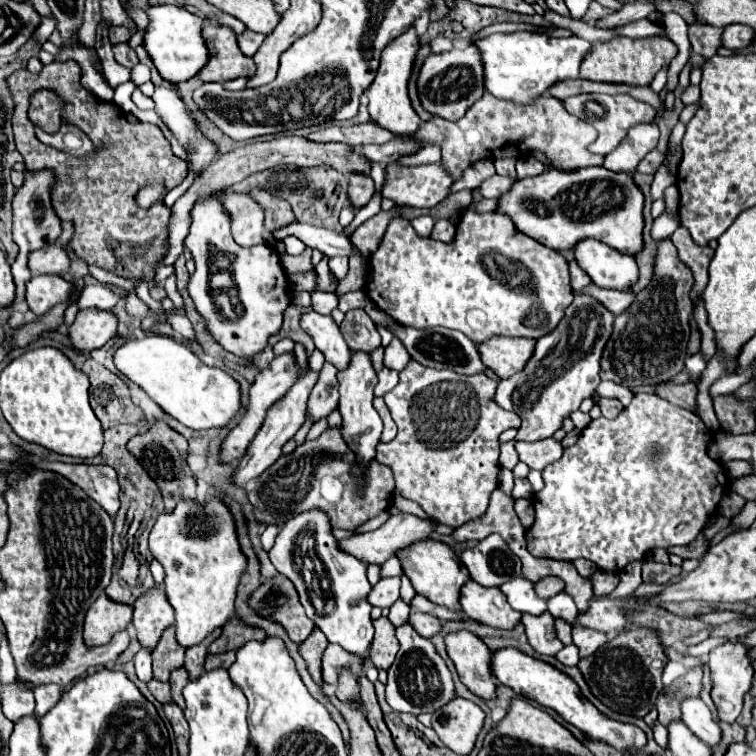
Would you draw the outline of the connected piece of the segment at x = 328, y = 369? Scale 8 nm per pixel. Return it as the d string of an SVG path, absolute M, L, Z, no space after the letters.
M324 363L320 377L308 399L308 413L312 415L314 421L318 421L320 417L328 417L328 413L338 407L336 373L338 373L338 369L332 363Z

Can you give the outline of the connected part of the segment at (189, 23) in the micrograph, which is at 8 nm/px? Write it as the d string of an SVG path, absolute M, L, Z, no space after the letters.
M176 5L152 7L148 9L148 15L150 15L150 25L146 29L144 47L148 55L152 57L152 61L156 63L158 73L174 85L198 75L204 63L210 59L210 53L208 53L208 47L202 35L204 17L198 17L186 11L184 7L176 7Z

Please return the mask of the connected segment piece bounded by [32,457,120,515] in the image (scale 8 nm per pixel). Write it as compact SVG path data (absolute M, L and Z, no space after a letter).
M34 459L34 465L40 465L44 469L50 469L54 473L64 475L74 485L82 487L94 501L98 501L110 515L116 515L120 501L120 485L116 471L110 469L110 465L86 465L86 463L60 463L60 461L42 461Z

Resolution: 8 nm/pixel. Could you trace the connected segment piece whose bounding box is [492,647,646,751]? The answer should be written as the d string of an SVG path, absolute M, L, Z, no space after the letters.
M500 649L494 651L492 657L492 673L498 677L498 681L502 685L512 687L516 693L526 695L530 699L534 699L536 703L554 709L556 713L560 713L560 717L568 723L572 723L574 727L578 727L582 733L586 733L590 739L596 739L600 743L606 743L614 749L620 751L632 751L632 749L640 749L646 745L646 735L640 727L632 725L632 723L622 723L616 721L612 717L606 717L604 713L600 713L586 697L580 695L580 687L576 685L576 681L572 677L568 677L566 673L558 671L554 665L540 661L536 657L530 657L518 649Z

